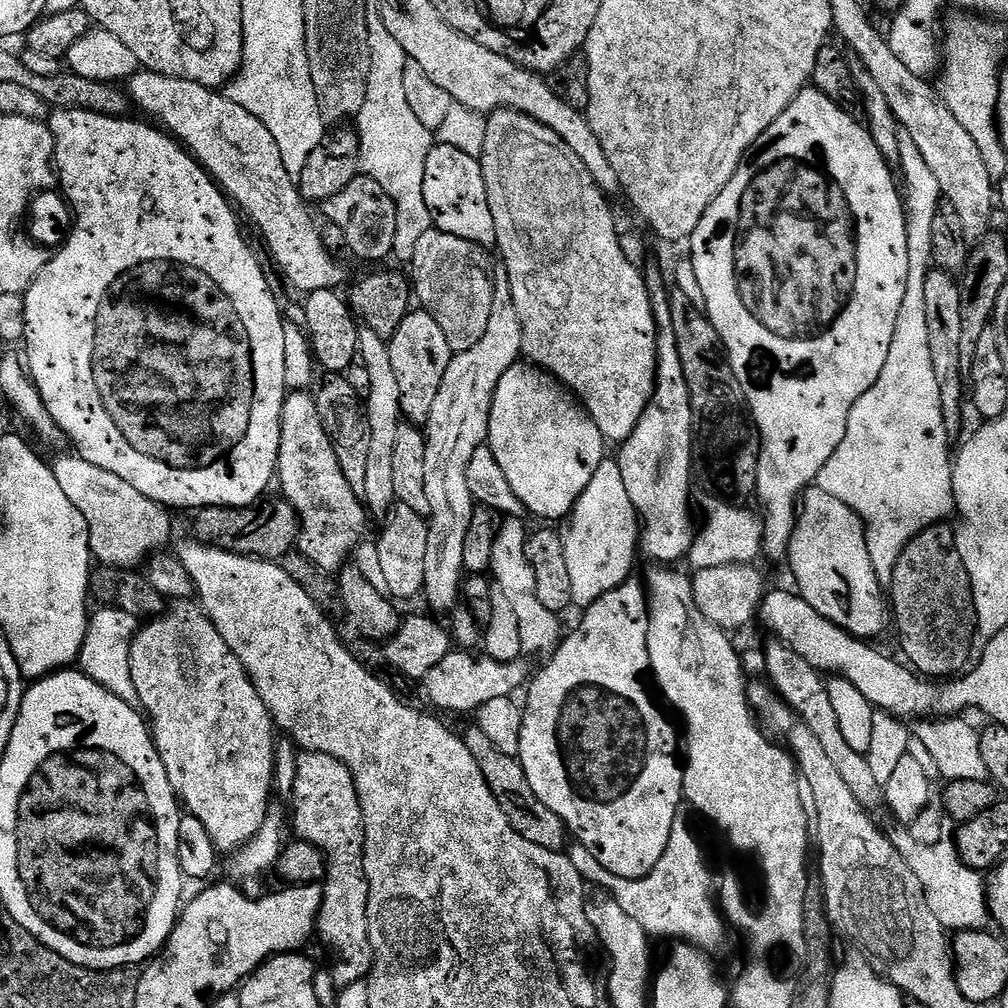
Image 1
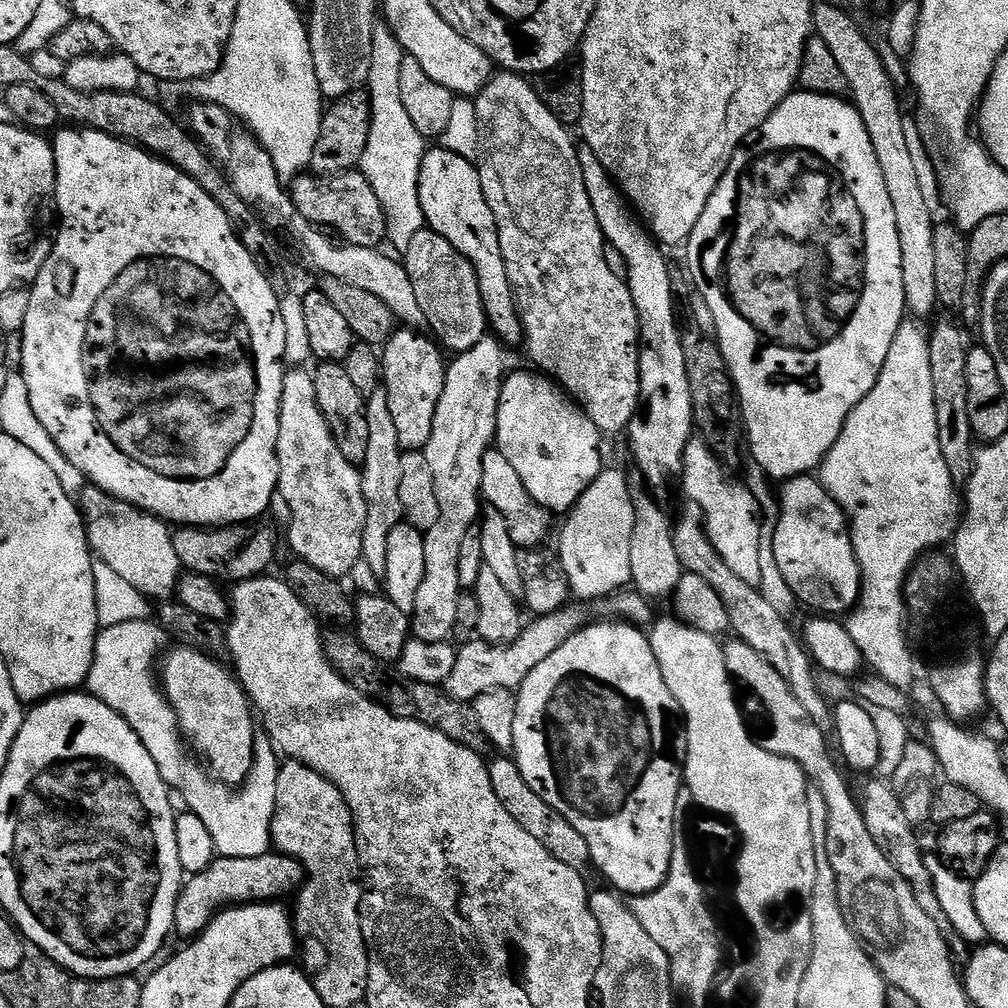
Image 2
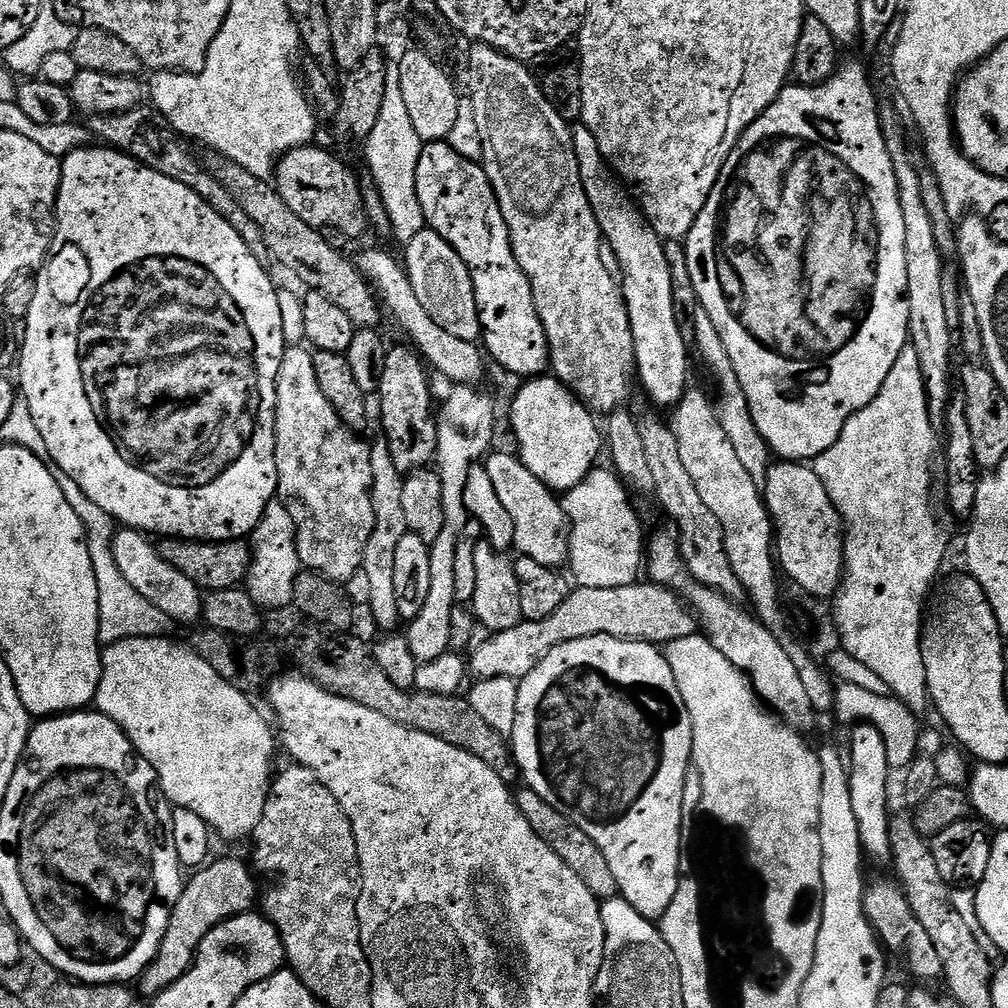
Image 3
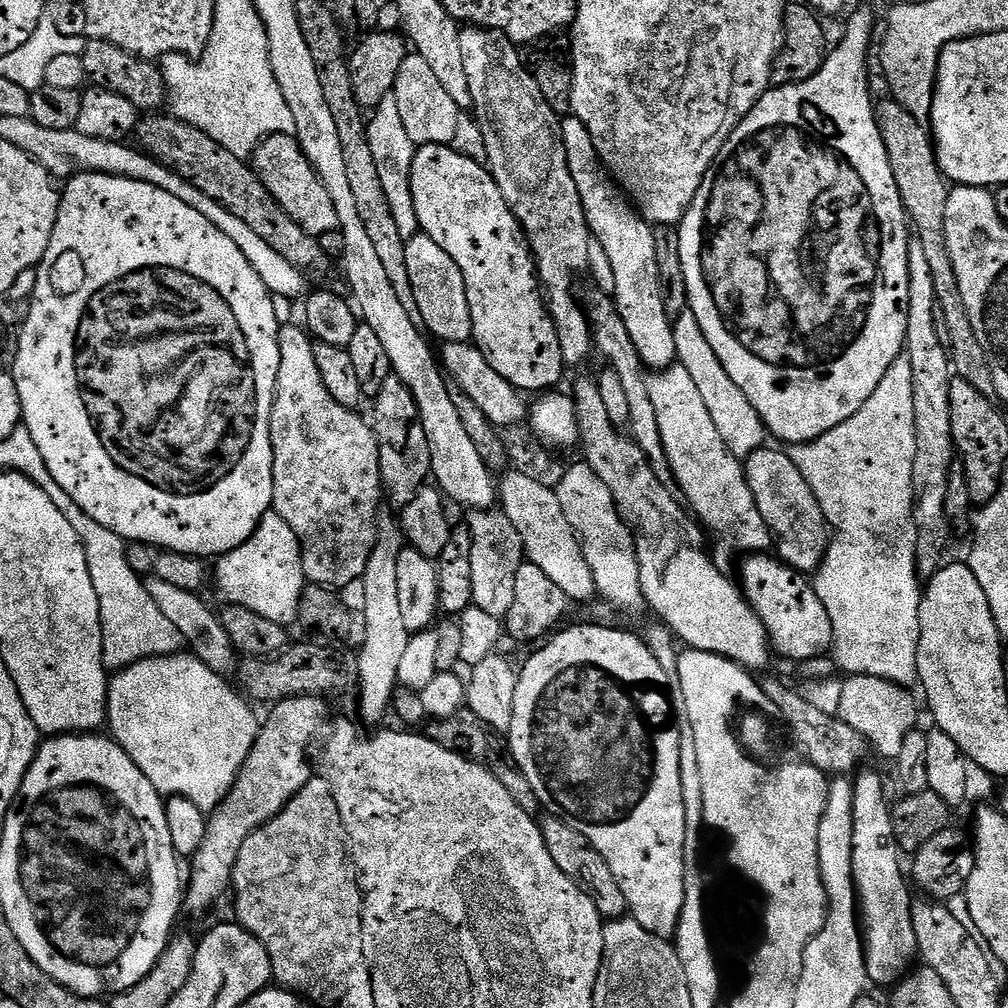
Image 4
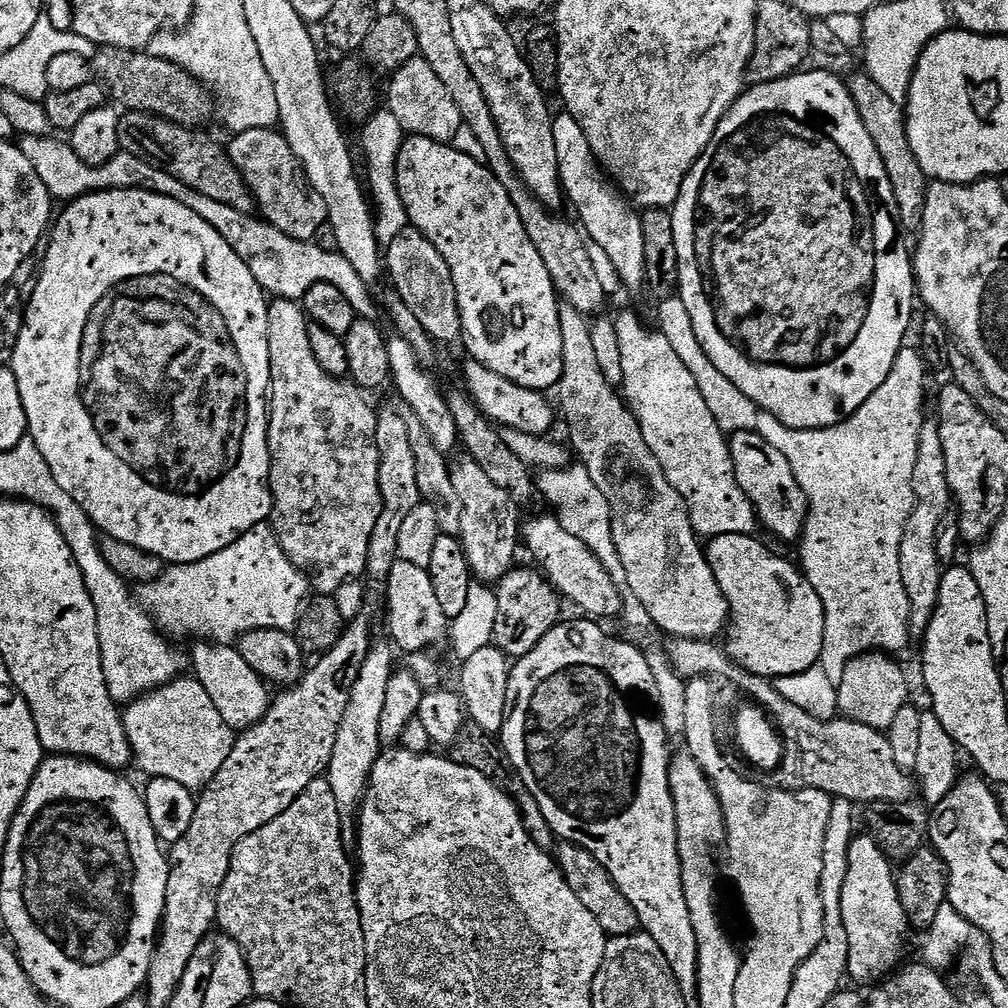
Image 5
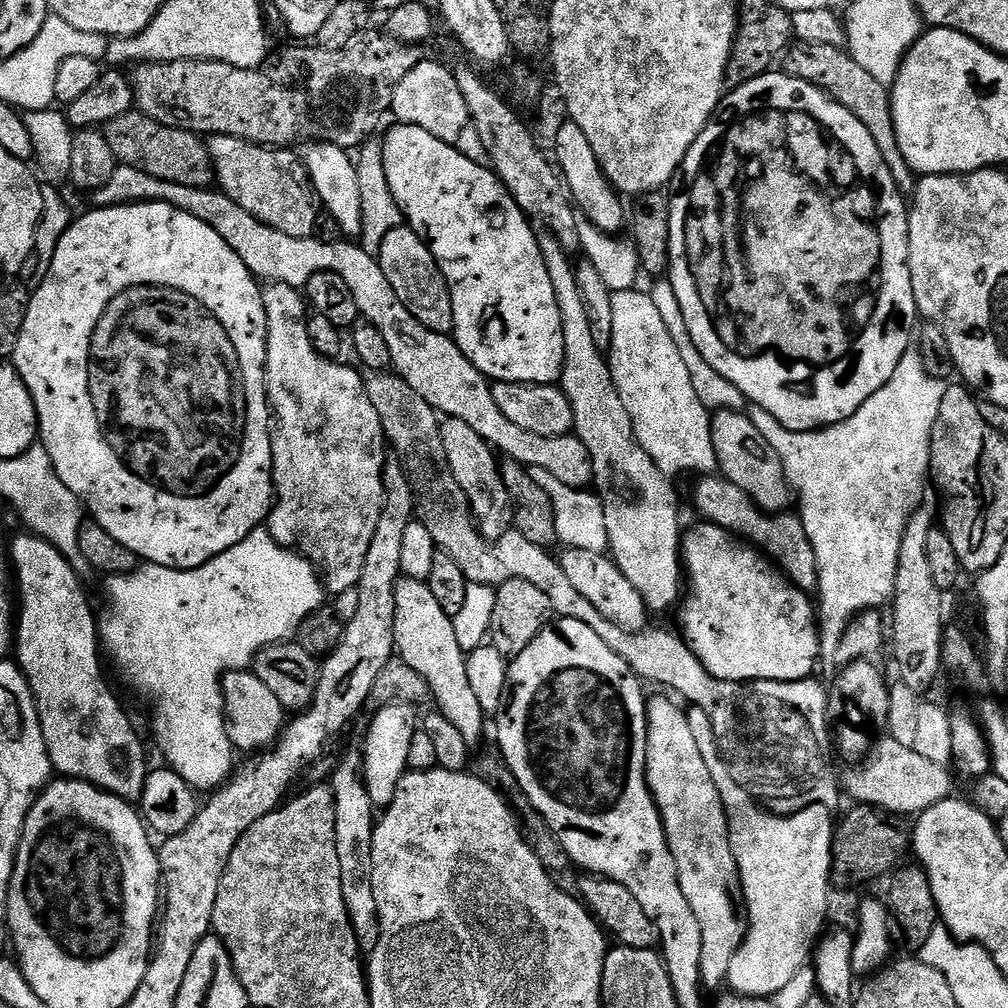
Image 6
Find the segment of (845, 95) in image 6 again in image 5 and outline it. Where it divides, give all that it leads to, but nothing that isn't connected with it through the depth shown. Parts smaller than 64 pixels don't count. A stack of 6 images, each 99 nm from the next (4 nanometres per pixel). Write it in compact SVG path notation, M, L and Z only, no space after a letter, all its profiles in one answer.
M859 71L846 80L850 94L854 98L854 106L858 106L858 114L862 118L862 126L866 126L866 134L874 138L874 146L882 158L882 166L886 166L886 174L894 190L894 202L898 202L900 222L905 233L919 233L922 216L926 214L930 178L918 164L918 158L911 149L905 105L890 98L890 94L886 94L886 90L882 90L882 86L878 86L878 82L874 82L874 78L870 78L867 71Z

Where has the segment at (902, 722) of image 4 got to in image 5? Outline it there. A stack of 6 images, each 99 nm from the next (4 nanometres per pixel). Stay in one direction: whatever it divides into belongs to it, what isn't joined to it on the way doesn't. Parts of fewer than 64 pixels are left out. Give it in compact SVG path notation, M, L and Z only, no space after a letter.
M884 651L863 652L854 658L846 666L841 684L836 686L839 715L871 728L889 729L898 710L910 704L908 676L896 660L899 659Z

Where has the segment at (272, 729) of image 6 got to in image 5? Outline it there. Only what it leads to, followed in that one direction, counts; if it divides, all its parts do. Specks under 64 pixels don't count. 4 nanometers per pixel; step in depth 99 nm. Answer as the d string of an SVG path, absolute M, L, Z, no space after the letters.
M196 642L190 648L190 668L194 678L206 686L206 694L222 718L234 730L247 730L259 723L268 713L270 703L269 685L257 672L250 670L250 662L242 658L239 647L232 644L218 644L215 642Z

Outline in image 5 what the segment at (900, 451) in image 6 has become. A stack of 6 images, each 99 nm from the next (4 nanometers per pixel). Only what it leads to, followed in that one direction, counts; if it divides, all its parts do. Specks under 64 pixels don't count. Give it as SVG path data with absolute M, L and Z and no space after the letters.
M905 346L900 349L890 374L886 374L886 382L882 382L882 386L878 386L878 390L874 394L870 394L870 398L866 398L866 402L853 416L849 416L848 419L843 420L840 424L835 424L829 428L798 430L797 428L786 426L778 418L774 418L774 414L763 410L758 414L758 426L755 431L762 438L766 438L766 442L770 442L770 446L774 446L774 450L779 450L785 456L786 462L790 462L790 470L794 470L794 478L798 478L798 486L802 486L802 490L808 499L808 520L804 524L802 543L799 545L799 547L801 546L801 561L799 560L799 563L802 565L802 571L807 576L810 586L814 586L814 590L818 590L818 598L822 598L826 626L823 630L822 654L820 655L819 665L824 668L831 683L835 686L841 684L846 666L854 658L863 654L863 652L884 651L889 654L900 654L896 652L902 651L907 646L910 638L912 638L912 611L906 595L906 586L902 586L900 551L902 550L902 534L906 530L906 522L910 522L910 514L916 505L914 462L918 462L918 442L926 419L926 413L924 413L924 391L928 388L928 376L930 377L930 372L926 367L926 361L919 347L912 346L911 348L911 346Z

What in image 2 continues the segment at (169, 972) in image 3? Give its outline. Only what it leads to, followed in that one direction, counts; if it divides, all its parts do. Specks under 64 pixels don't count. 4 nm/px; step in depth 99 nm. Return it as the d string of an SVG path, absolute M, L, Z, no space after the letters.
M270 850L258 858L226 858L220 856L212 861L206 870L189 875L186 883L181 887L180 897L174 910L174 932L178 937L181 936L184 942L191 941L193 938L201 936L210 926L210 922L219 912L225 908L239 906L242 904L271 904L283 901L283 896L295 897L304 884L306 875L304 863L289 856L283 856L281 852Z

